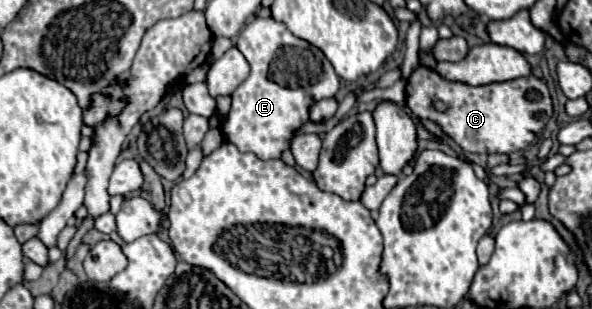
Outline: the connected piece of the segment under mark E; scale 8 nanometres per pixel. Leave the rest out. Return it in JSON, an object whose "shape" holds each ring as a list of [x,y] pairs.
{"shape":[[[254,18],[248,22],[238,40],[236,48],[244,54],[244,58],[250,64],[250,76],[234,90],[232,94],[232,108],[228,112],[226,124],[222,124],[222,132],[226,138],[238,146],[240,152],[252,152],[262,160],[268,158],[280,158],[280,154],[290,148],[294,130],[300,128],[304,122],[308,122],[308,108],[322,98],[332,98],[338,92],[338,76],[332,68],[332,64],[324,58],[324,54],[310,46],[310,42],[294,36],[282,22],[276,22],[274,18]]]}

